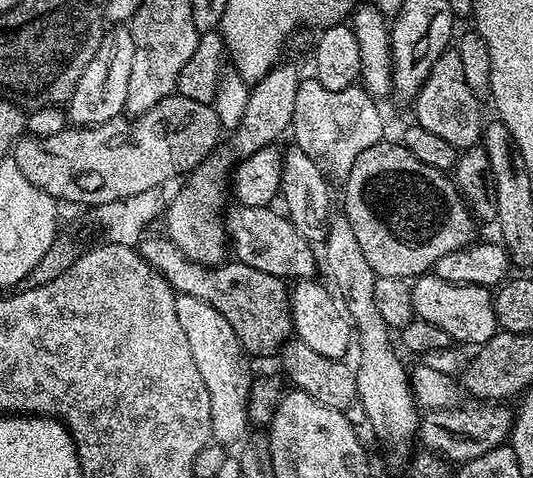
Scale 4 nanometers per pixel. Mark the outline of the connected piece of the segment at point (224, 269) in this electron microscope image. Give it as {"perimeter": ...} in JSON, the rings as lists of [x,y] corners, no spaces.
{"perimeter":[[[165,235],[146,236],[138,245],[140,255],[146,258],[179,295],[201,298],[218,309],[242,342],[245,352],[256,356],[279,353],[293,333],[291,295],[285,281],[255,270],[237,260],[207,266],[186,258],[176,243]]]}

